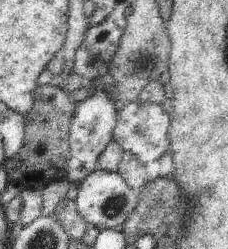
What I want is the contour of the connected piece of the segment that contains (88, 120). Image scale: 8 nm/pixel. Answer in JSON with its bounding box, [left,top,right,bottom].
[67,88,119,184]

